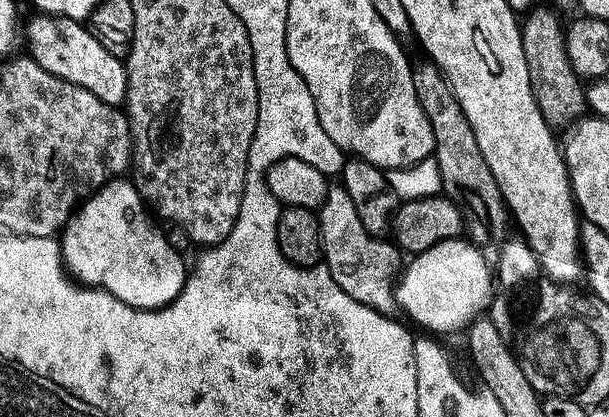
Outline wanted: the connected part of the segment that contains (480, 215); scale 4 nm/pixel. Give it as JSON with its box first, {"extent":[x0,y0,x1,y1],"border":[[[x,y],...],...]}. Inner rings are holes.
{"extent":[413,59,512,238],"border":[[[428,59],[418,63],[414,68],[413,83],[416,85],[417,98],[420,99],[424,113],[432,123],[435,156],[440,167],[442,190],[445,198],[453,201],[459,208],[471,209],[478,221],[483,221],[490,228],[494,237],[505,238],[506,224],[511,224],[512,217],[508,212],[506,200],[496,183],[496,175],[488,167],[484,155],[480,155],[480,143],[476,143],[476,131],[468,123],[455,93],[442,72]]]}

